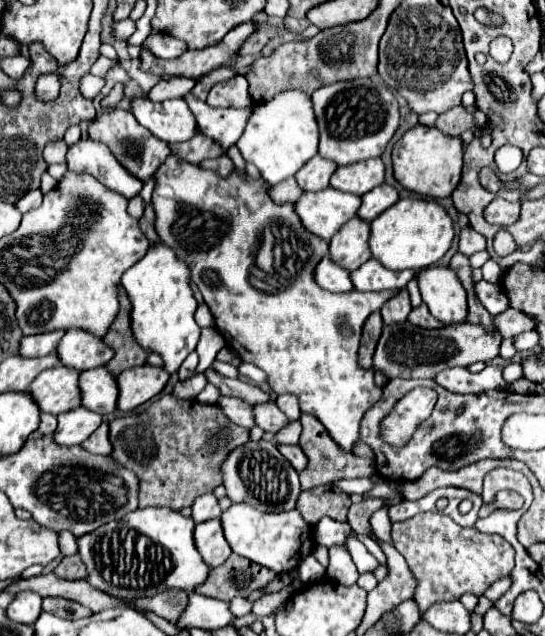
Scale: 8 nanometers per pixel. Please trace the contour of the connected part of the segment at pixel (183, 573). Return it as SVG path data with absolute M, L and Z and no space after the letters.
M145 507L135 509L127 513L121 521L111 521L103 527L99 527L93 533L87 533L85 537L79 537L79 553L83 563L87 565L87 581L109 595L115 597L153 597L155 593L161 593L165 589L185 589L193 591L197 585L201 585L207 579L209 565L203 561L201 553L195 547L193 539L195 521L191 517L183 517L177 511L171 509L159 509L159 507Z

